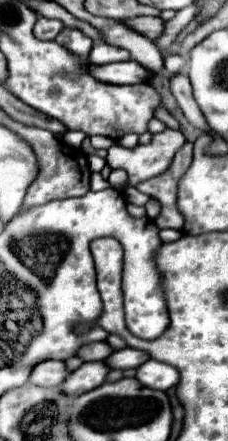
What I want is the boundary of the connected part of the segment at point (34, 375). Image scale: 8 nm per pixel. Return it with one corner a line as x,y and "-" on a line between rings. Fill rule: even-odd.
46,360
42,364
36,364
30,372
30,384
34,386
42,386
42,388
56,388
64,382
64,378
68,376
64,362
60,360

